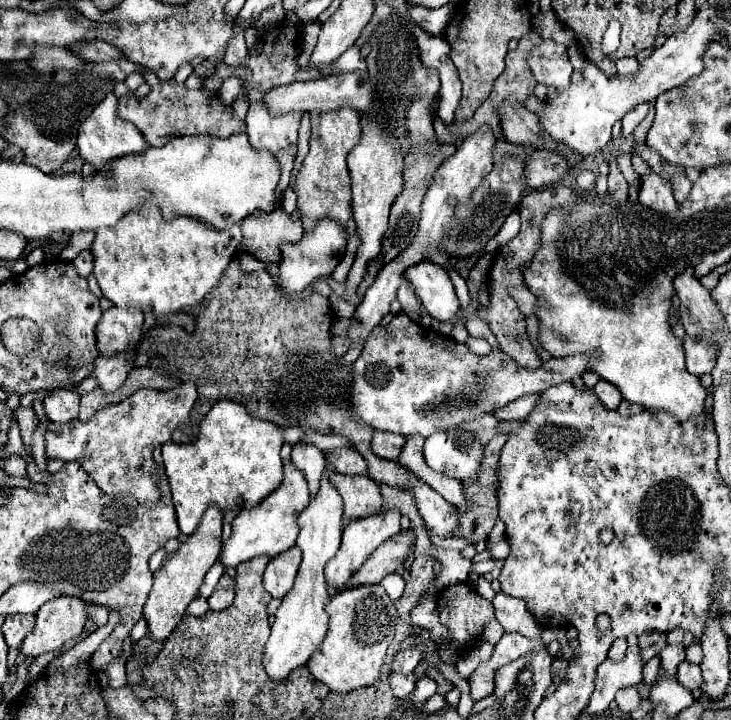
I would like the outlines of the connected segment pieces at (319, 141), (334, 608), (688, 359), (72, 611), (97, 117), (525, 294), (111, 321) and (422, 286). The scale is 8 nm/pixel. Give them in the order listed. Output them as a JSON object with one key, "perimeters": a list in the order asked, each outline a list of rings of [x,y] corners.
{"perimeters":[[[[351,107],[335,109],[329,113],[311,113],[311,141],[309,153],[303,161],[301,171],[297,173],[297,211],[301,213],[303,229],[311,231],[315,223],[323,217],[331,217],[339,221],[339,225],[347,225],[351,219],[351,185],[349,185],[349,169],[347,169],[347,155],[359,143],[361,127],[359,115]]],[[[379,583],[359,585],[337,591],[325,611],[329,615],[329,631],[307,663],[311,675],[339,693],[373,685],[379,679],[385,651],[395,635],[395,603]]],[[[683,337],[683,349],[685,349],[685,363],[687,371],[701,377],[705,373],[711,373],[715,367],[715,345],[707,345],[707,341],[695,341],[695,337]]],[[[55,597],[39,607],[37,623],[25,637],[21,651],[27,657],[39,657],[43,653],[59,651],[67,641],[81,635],[87,623],[87,603],[77,597]]],[[[109,93],[105,97],[105,101],[101,101],[91,111],[91,117],[87,117],[83,121],[83,125],[79,125],[79,133],[77,133],[79,155],[87,163],[91,163],[95,167],[95,171],[103,171],[105,163],[111,161],[113,157],[121,157],[121,155],[129,155],[129,153],[141,153],[141,151],[149,149],[149,145],[143,139],[143,135],[139,133],[139,129],[133,123],[129,123],[117,115],[117,105],[119,105],[119,99],[113,93]]],[[[511,287],[511,289],[509,289],[509,295],[517,301],[519,309],[521,309],[525,315],[533,315],[533,313],[535,313],[535,303],[537,303],[537,299],[535,299],[535,295],[533,295],[527,287]]],[[[111,307],[103,311],[97,327],[95,339],[101,355],[117,355],[133,349],[141,339],[143,311],[137,307]]],[[[423,261],[405,271],[407,281],[419,295],[425,311],[439,321],[451,321],[457,317],[461,309],[455,287],[447,275],[447,271],[431,261]]]]}

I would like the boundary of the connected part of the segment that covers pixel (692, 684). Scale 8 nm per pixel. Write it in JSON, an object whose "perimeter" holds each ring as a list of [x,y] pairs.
{"perimeter":[[[683,661],[679,665],[679,671],[677,671],[677,681],[687,687],[689,691],[695,691],[701,687],[701,667],[699,665],[693,665],[689,661]]]}

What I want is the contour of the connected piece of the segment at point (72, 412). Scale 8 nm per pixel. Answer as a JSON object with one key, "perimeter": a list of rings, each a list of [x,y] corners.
{"perimeter":[[[59,389],[59,391],[51,393],[43,401],[49,421],[55,421],[55,423],[73,421],[79,413],[79,399],[81,399],[81,395],[77,391],[69,391],[69,389]]]}

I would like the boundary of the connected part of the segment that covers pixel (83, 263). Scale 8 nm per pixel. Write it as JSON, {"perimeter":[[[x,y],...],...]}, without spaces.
{"perimeter":[[[81,251],[77,257],[75,257],[75,261],[73,261],[73,265],[77,267],[77,273],[79,275],[89,275],[91,271],[93,271],[93,255],[91,255],[91,251]]]}

